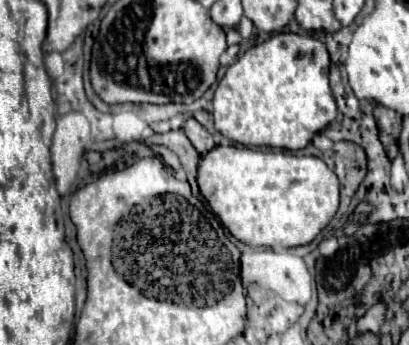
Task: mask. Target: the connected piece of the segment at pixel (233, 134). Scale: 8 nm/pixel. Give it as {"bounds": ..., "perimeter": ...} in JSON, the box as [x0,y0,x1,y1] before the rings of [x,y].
{"bounds":[214,32,336,150],"perimeter":[[[278,32],[266,42],[248,48],[232,66],[214,92],[214,126],[232,142],[244,146],[270,146],[300,150],[312,136],[336,118],[336,100],[328,86],[328,50],[312,38]]]}

